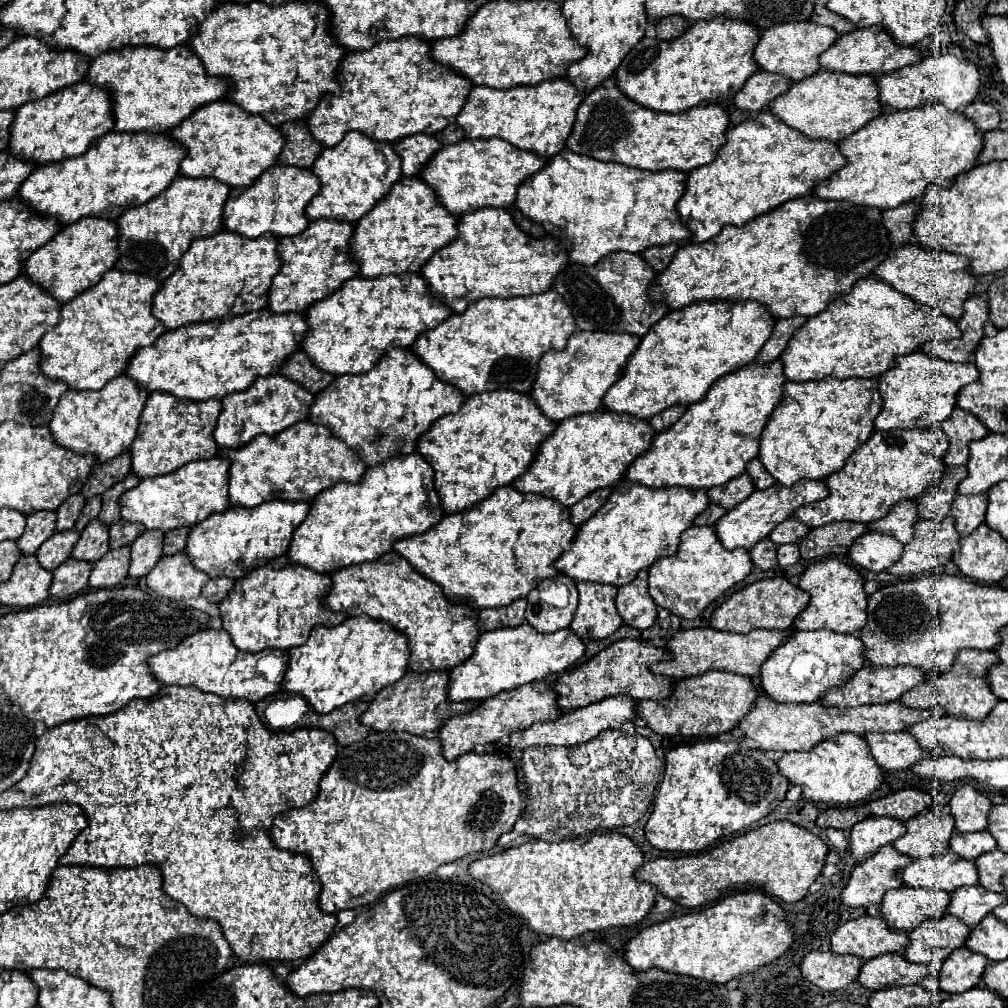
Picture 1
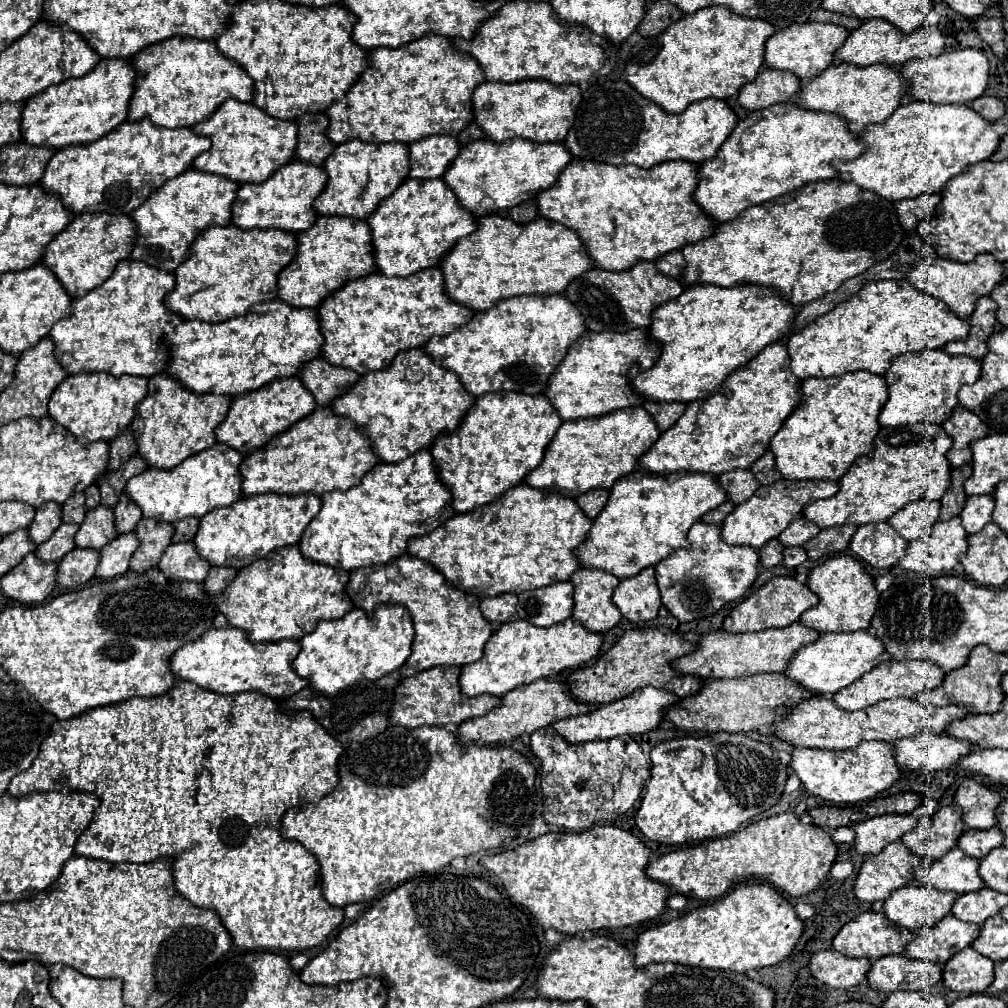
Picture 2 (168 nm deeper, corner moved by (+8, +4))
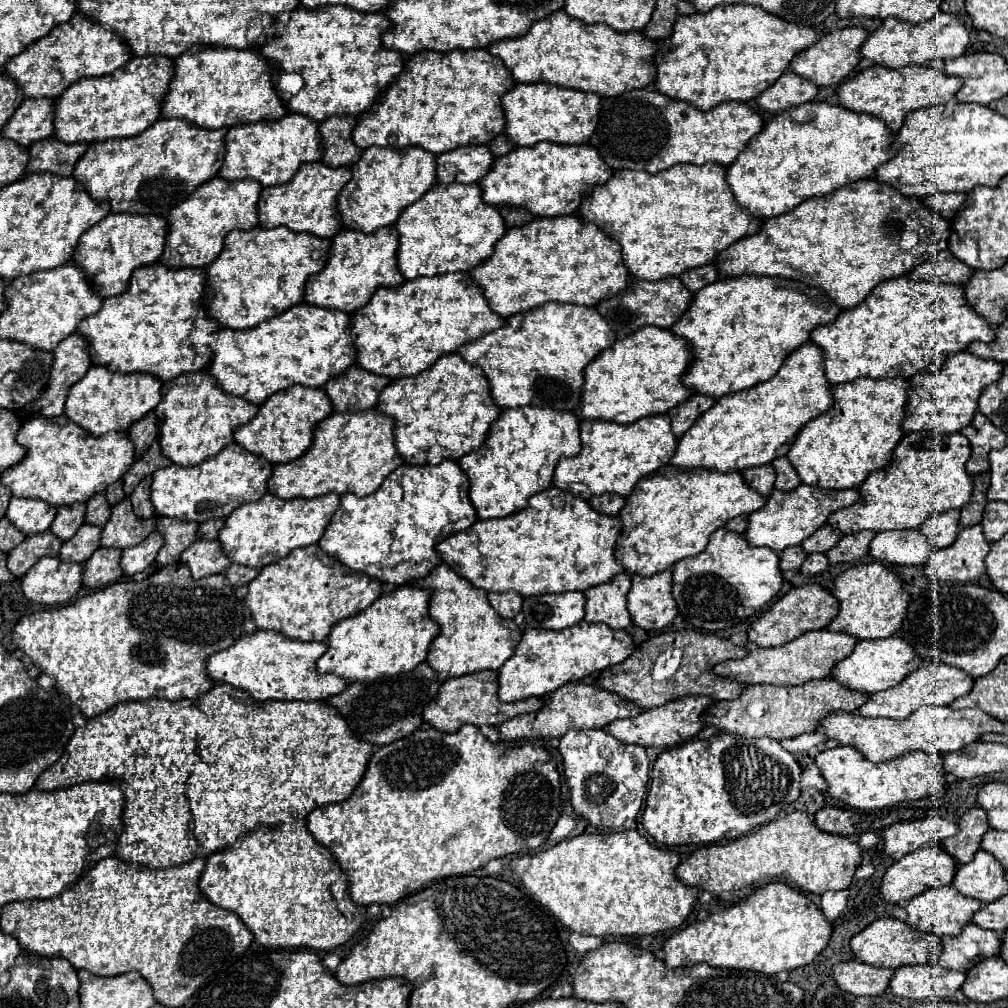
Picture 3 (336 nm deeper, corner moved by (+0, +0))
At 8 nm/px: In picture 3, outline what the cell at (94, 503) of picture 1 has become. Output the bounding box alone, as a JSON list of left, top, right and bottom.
[106,480,126,506]

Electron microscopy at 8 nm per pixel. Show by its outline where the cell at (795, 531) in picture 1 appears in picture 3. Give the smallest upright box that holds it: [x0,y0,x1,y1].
[802,524,844,554]

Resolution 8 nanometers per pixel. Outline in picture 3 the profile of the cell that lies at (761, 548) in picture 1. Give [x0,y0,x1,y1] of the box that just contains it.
[780,546,806,572]

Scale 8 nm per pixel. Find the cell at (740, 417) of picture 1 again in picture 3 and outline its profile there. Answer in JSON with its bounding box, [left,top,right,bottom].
[670,342,834,472]

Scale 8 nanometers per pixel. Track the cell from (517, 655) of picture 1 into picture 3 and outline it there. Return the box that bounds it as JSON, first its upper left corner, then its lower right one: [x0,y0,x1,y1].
[498,620,634,702]

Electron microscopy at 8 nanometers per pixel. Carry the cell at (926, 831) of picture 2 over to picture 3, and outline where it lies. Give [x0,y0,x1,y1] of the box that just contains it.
[942,806,988,864]

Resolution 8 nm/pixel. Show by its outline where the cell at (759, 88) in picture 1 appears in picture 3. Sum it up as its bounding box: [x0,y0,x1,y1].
[756,72,818,112]

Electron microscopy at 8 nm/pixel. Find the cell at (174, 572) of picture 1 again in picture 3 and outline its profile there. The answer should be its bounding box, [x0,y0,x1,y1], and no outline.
[182,540,232,578]

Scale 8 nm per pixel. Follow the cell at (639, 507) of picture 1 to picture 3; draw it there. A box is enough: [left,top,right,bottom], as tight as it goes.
[618,468,768,576]

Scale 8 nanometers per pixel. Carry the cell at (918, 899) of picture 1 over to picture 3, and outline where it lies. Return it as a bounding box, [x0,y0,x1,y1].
[906,886,982,936]

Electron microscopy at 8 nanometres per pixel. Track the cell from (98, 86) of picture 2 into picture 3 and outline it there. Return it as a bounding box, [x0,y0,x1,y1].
[54,56,174,142]

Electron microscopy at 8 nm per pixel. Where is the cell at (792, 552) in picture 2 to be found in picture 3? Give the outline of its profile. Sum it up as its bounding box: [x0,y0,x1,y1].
[800,554,828,576]

